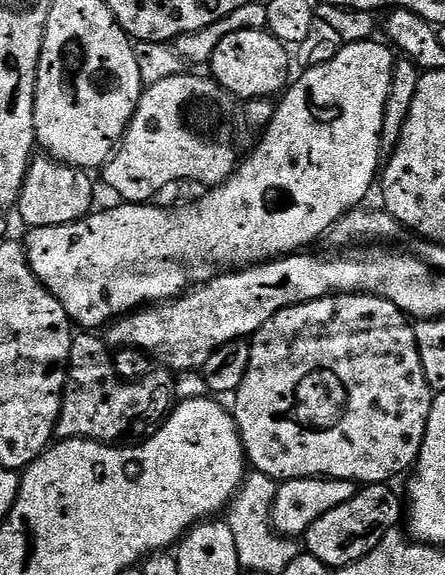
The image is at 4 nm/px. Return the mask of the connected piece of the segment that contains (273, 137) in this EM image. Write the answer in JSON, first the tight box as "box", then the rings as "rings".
{"box":[24,40,396,332],"rings":[[[369,40],[363,42],[347,42],[342,46],[343,50],[339,54],[331,56],[327,62],[319,61],[317,64],[301,71],[302,75],[295,77],[289,83],[288,89],[281,95],[280,101],[275,105],[272,120],[261,131],[258,147],[250,155],[243,157],[238,163],[238,169],[222,182],[220,185],[207,189],[206,195],[199,202],[194,202],[191,206],[174,206],[170,211],[166,211],[158,204],[147,204],[145,202],[122,202],[118,206],[110,206],[107,210],[99,209],[91,212],[86,217],[73,222],[72,224],[60,224],[59,226],[49,226],[40,228],[35,226],[25,231],[24,245],[26,248],[26,259],[30,261],[30,270],[38,277],[38,281],[45,286],[46,291],[64,308],[64,312],[70,317],[71,323],[75,327],[85,328],[94,332],[99,328],[119,319],[123,314],[129,314],[147,304],[161,304],[170,301],[171,298],[185,294],[187,290],[200,286],[204,282],[211,282],[219,274],[240,270],[248,266],[257,266],[259,262],[269,262],[279,256],[285,256],[301,251],[309,242],[314,242],[318,237],[325,235],[333,226],[341,220],[345,214],[351,210],[359,209],[362,202],[370,194],[370,189],[375,189],[376,179],[380,174],[380,159],[383,157],[382,149],[382,121],[384,120],[384,108],[388,104],[388,92],[392,84],[392,72],[396,54],[385,41],[376,42]]]}

